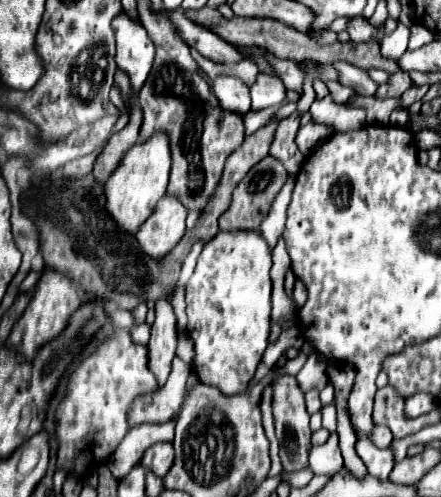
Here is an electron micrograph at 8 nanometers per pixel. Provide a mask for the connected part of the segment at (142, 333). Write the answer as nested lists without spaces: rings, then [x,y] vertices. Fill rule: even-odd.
[[[142,323],[142,325],[134,327],[134,329],[130,331],[132,343],[134,343],[134,345],[144,345],[144,341],[150,337],[148,333],[150,333],[150,325],[146,325],[146,323]]]

